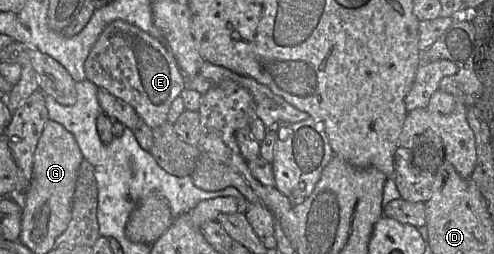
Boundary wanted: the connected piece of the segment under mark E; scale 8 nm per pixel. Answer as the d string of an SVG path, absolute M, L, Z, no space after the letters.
M115 20L104 28L89 51L84 62L84 71L86 80L131 105L151 129L168 123L167 114L172 102L186 88L185 77L163 41L123 20Z

